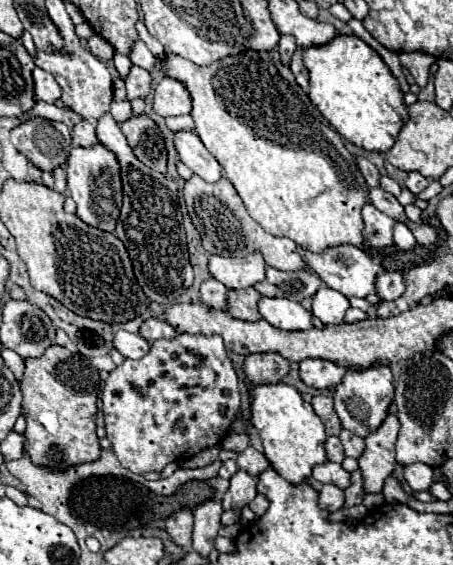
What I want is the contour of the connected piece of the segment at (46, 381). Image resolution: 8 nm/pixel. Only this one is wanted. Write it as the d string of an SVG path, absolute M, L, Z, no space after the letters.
M53 344L41 358L25 358L21 392L23 414L27 416L25 452L37 466L65 470L65 466L99 458L101 446L95 434L99 372L91 368L89 358Z

